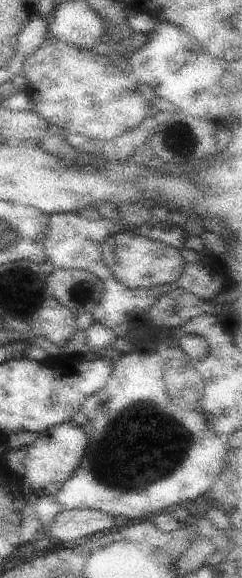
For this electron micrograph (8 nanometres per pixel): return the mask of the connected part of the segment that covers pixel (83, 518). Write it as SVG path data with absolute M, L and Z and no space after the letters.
M77 508L74 510L61 510L53 520L46 533L57 545L59 543L73 543L83 539L85 535L95 535L99 531L111 529L115 518L101 510Z

